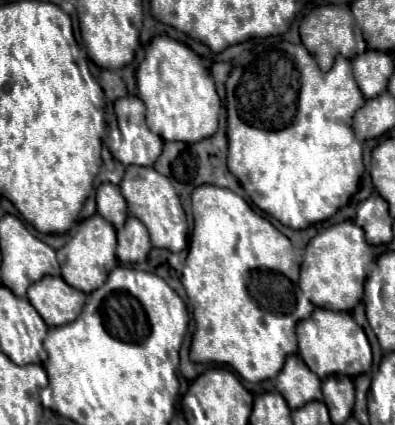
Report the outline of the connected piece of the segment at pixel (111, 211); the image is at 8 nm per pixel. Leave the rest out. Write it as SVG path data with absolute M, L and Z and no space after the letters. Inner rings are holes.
M100 184L96 190L96 204L98 204L98 214L104 216L114 228L122 228L124 220L128 216L126 212L126 200L120 194L120 188L114 184Z

